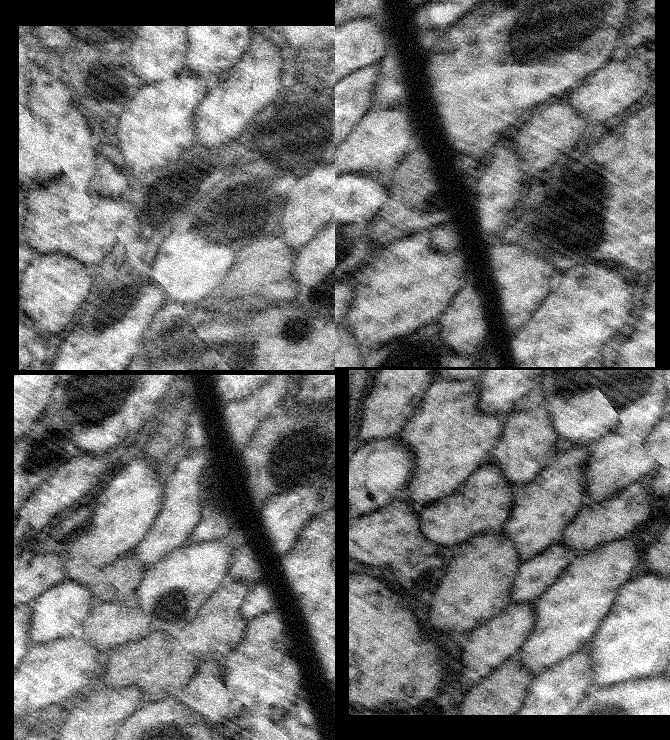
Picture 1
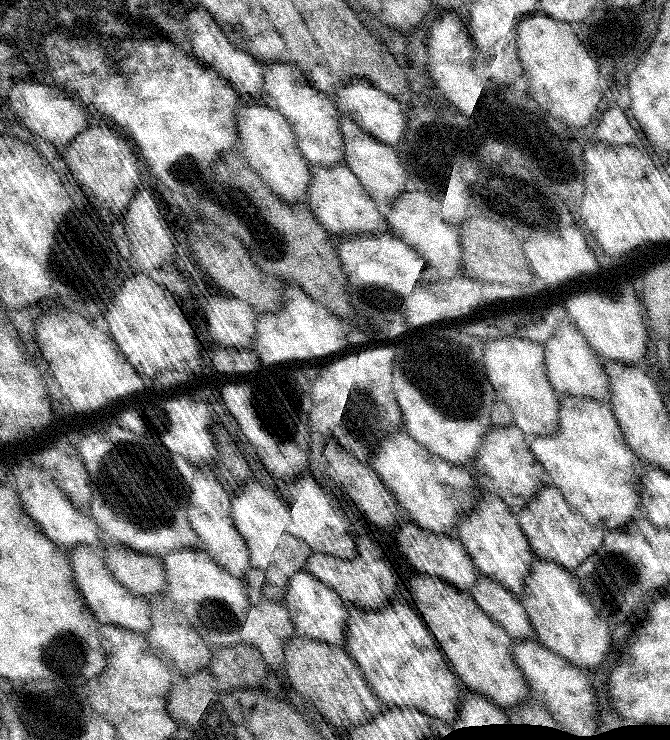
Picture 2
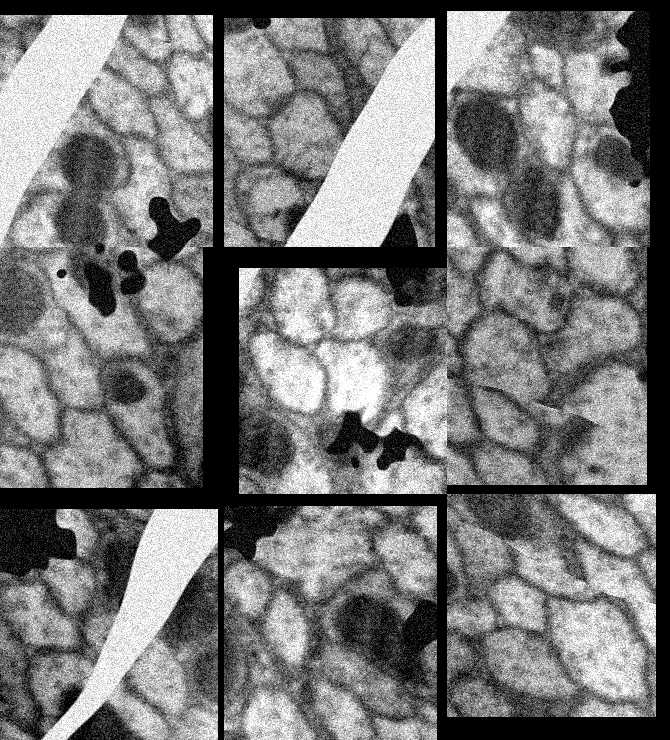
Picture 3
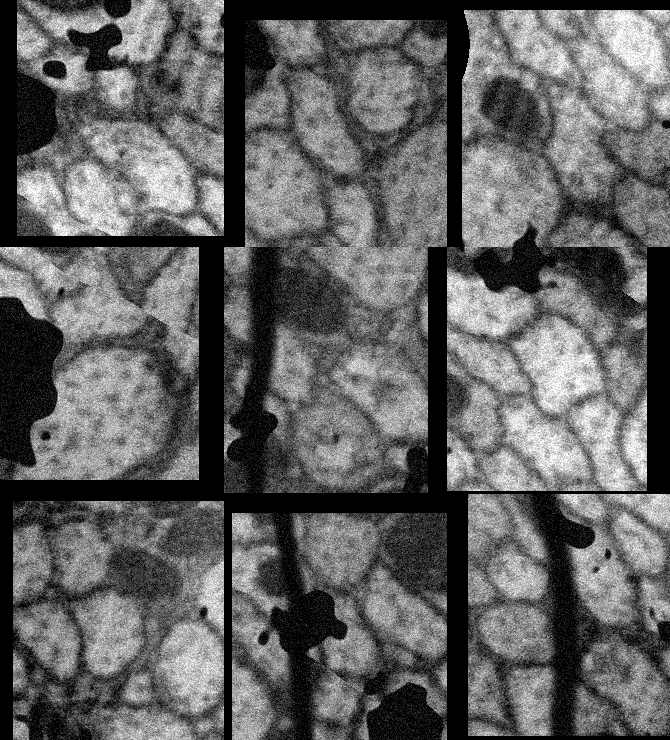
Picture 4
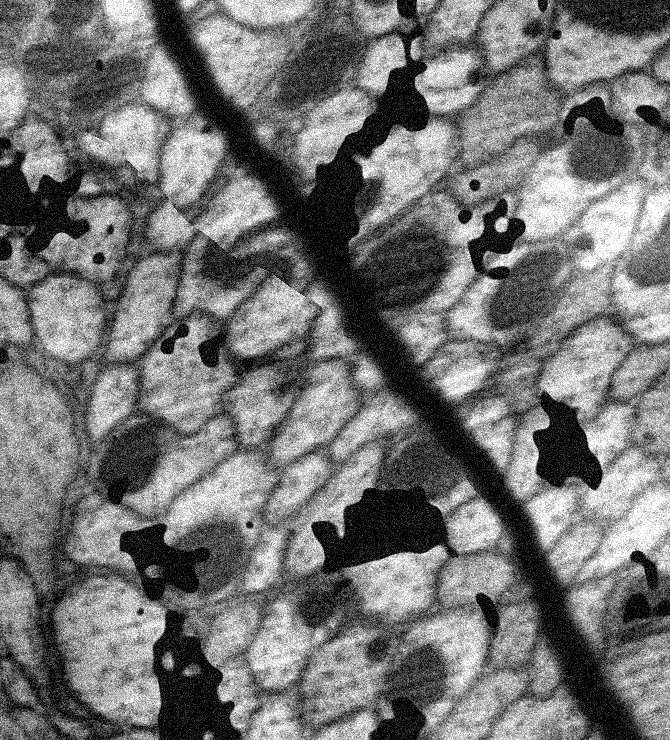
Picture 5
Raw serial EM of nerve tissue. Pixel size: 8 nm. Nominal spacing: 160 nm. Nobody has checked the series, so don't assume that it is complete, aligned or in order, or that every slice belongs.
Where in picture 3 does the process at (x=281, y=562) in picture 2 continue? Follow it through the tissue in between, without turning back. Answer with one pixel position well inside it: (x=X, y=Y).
(x=484, y=555)

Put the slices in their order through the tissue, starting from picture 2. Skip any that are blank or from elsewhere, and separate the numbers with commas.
2, 1, 3, 4, 5

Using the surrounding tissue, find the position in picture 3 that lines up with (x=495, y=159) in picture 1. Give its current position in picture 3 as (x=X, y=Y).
(x=306, y=622)

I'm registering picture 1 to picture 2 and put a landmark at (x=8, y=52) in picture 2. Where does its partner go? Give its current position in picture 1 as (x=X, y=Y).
(x=639, y=37)

